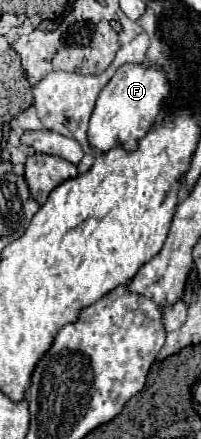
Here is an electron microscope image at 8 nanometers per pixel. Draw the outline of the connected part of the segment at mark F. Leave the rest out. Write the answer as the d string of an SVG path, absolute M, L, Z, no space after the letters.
M160 64L120 66L96 100L96 108L92 112L88 128L90 144L100 152L106 152L116 144L122 144L126 150L134 150L136 140L148 132L154 118L164 108L168 94L170 94L170 82L166 78L166 70Z

